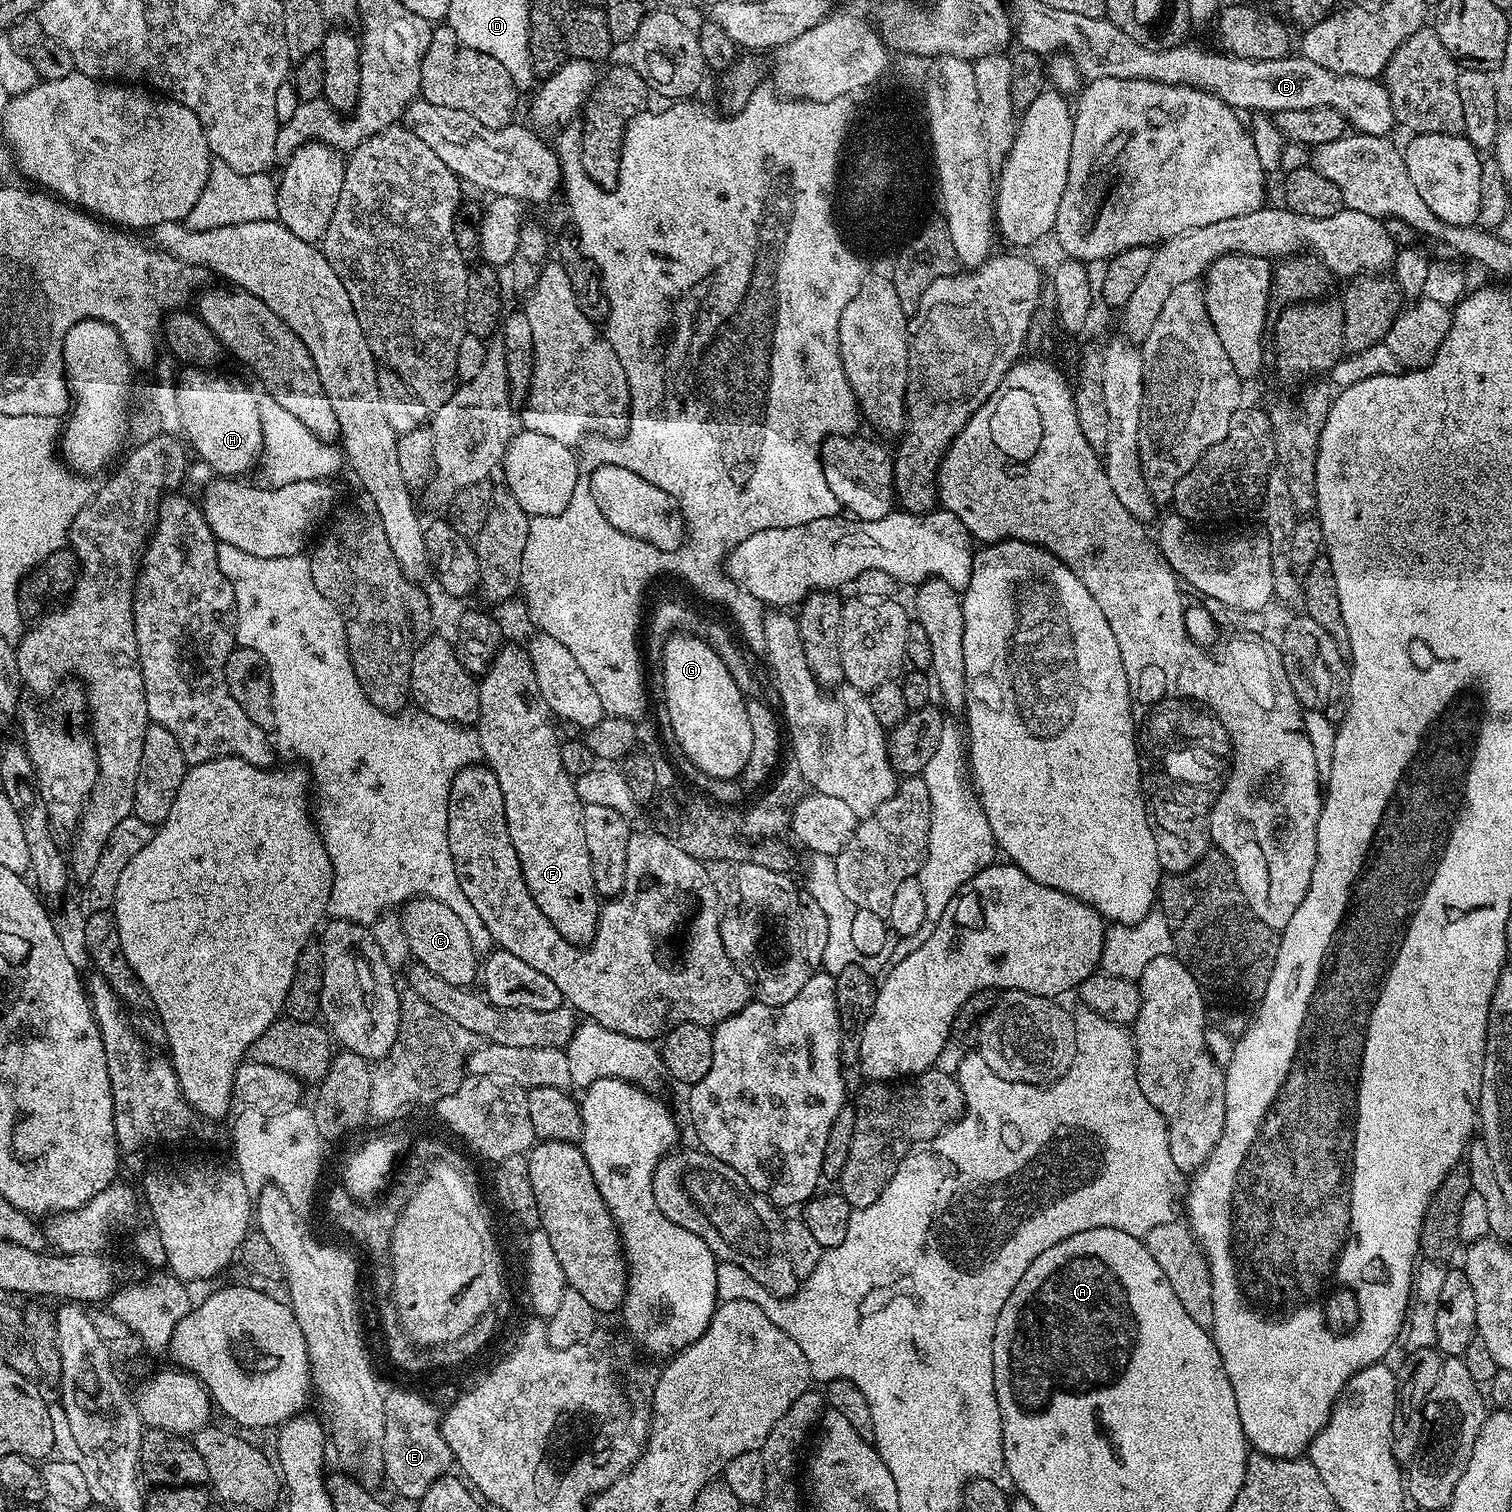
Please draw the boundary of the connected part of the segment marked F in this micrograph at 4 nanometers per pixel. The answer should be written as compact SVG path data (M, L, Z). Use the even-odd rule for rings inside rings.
M511 642L505 643L501 647L500 652L493 658L488 671L483 673L480 685L480 714L476 717L474 731L478 742L480 743L480 754L483 763L498 778L498 786L502 790L502 802L504 803L504 813L506 814L506 822L508 823L508 833L510 834L510 842L514 846L514 850L518 854L518 862L522 866L522 874L526 878L526 886L530 890L530 894L534 898L534 902L538 902L538 910L542 910L542 914L546 914L546 918L550 918L550 922L554 926L554 930L558 930L558 934L562 934L564 938L571 944L579 944L587 946L592 943L596 936L596 923L600 917L601 901L596 894L596 883L594 882L594 870L590 862L590 850L586 846L586 829L582 826L582 814L584 813L584 805L580 803L578 794L576 793L576 782L572 775L566 770L566 766L562 766L562 754L560 753L561 737L556 737L556 728L554 717L548 711L546 702L540 696L538 690L538 682L534 678L534 670L532 663L528 657L527 647Z

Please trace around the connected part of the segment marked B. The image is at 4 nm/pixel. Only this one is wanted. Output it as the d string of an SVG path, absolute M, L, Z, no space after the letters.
M1060 16L1064 40L1072 44L1069 56L1080 56L1077 67L1081 77L1126 78L1127 80L1162 80L1169 84L1186 84L1212 92L1222 102L1237 110L1249 108L1252 114L1275 114L1286 110L1333 108L1365 136L1387 137L1394 128L1390 94L1379 79L1370 76L1338 76L1299 54L1273 60L1241 60L1231 54L1203 52L1200 48L1181 46L1170 50L1146 50L1130 34L1122 34L1114 22L1104 16L1080 20L1076 16Z

